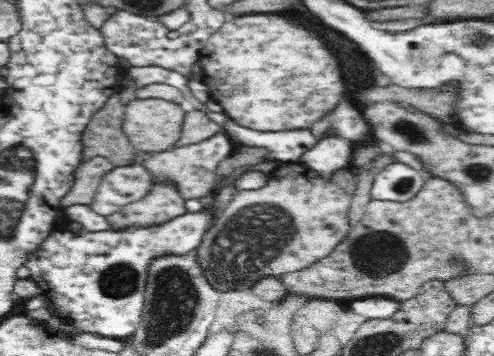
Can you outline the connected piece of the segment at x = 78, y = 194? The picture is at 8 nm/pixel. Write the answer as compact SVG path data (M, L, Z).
M97 155L88 161L81 162L78 167L74 167L73 185L60 201L65 209L70 205L88 205L94 193L94 187L103 181L104 175L115 167L106 157Z

